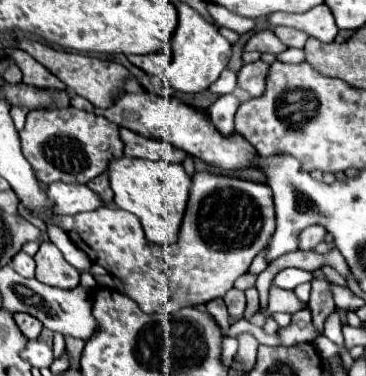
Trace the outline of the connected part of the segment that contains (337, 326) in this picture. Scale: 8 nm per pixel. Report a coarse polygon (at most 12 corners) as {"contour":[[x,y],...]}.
{"contour":[[333,312],[325,322],[327,338],[337,344],[343,344],[341,320]]}

